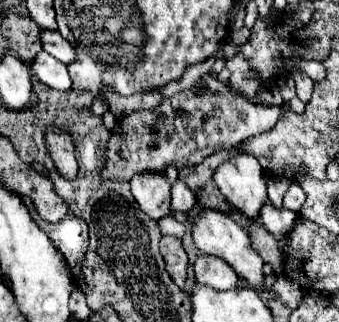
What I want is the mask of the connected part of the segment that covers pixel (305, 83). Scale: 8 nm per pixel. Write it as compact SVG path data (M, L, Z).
M294 72L294 82L296 82L296 94L302 102L308 102L314 92L314 82L304 74L304 72Z

